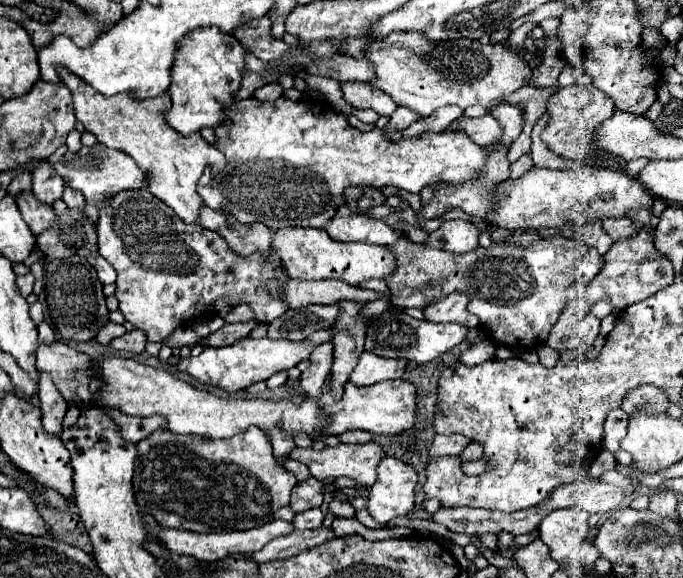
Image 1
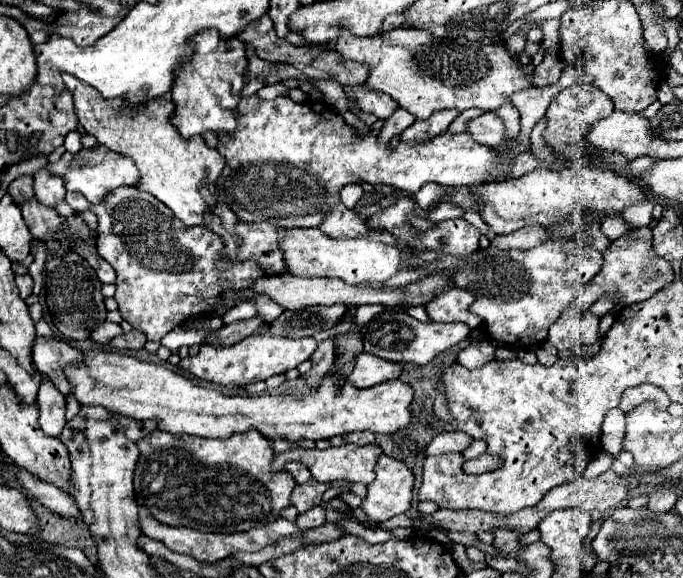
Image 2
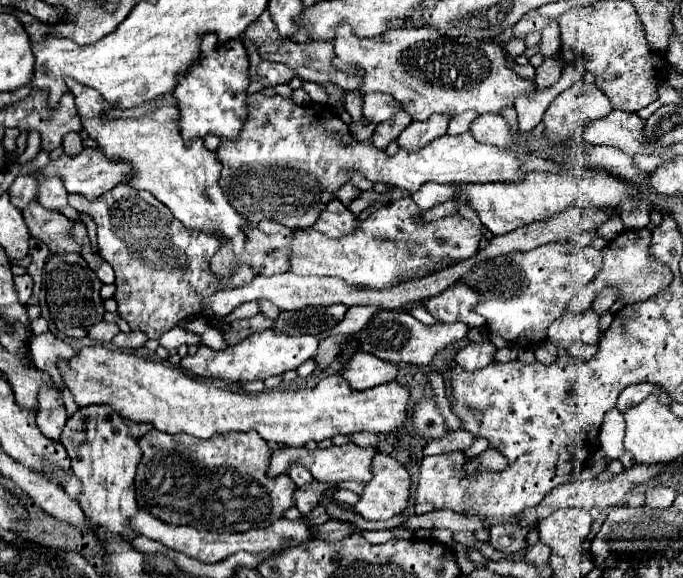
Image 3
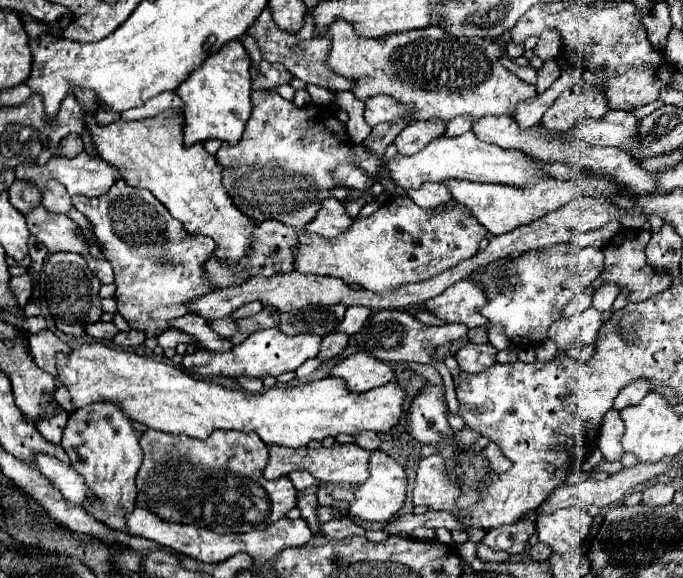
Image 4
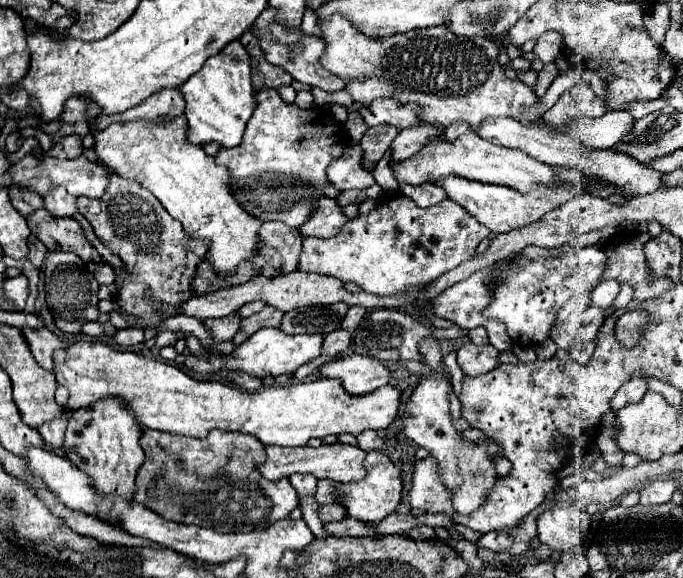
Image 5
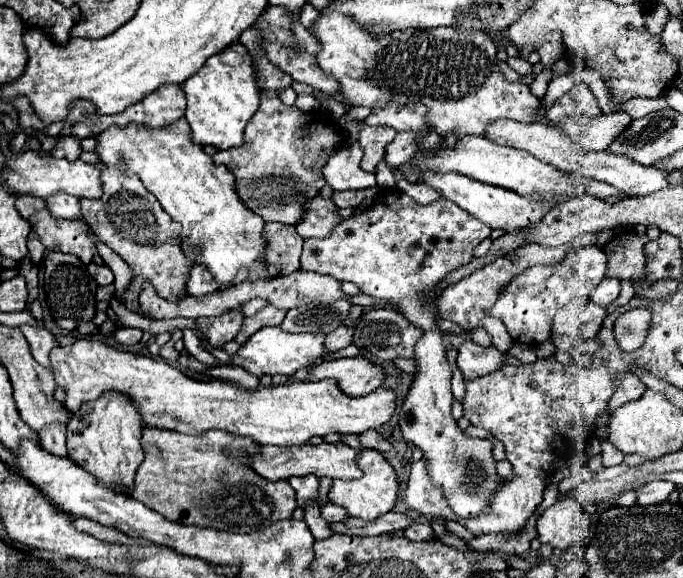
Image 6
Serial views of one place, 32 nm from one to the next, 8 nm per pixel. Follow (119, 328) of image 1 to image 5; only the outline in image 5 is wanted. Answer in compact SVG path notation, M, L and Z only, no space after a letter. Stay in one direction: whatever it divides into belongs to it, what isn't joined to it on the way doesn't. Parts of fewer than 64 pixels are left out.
M88 322L88 324L82 326L82 334L94 336L94 338L104 336L104 334L114 336L114 334L116 334L116 328L114 328L110 322L106 322L106 324L100 324L100 322Z

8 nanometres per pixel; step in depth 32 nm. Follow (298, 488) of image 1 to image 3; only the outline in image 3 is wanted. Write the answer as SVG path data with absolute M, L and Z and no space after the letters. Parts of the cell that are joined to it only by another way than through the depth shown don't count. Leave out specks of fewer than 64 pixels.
M310 482L302 488L296 488L294 492L294 506L300 510L300 514L308 514L312 508L318 506L320 496L324 494L324 488L328 488L328 484L320 484L320 482Z

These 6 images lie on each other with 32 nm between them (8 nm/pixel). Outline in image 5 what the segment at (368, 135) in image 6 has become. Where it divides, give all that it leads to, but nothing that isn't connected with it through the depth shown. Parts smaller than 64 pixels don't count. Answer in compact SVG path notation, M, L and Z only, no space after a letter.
M380 124L380 126L368 128L368 132L364 134L364 138L360 142L366 162L378 162L398 132L400 132L400 128L390 126L390 124Z

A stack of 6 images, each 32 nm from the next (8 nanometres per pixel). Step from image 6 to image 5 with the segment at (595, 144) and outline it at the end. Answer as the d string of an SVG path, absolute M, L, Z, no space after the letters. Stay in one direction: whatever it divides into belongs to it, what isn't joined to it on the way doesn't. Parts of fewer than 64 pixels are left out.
M610 110L600 118L578 118L566 130L574 140L580 140L588 148L610 148L632 132L634 118L626 110Z

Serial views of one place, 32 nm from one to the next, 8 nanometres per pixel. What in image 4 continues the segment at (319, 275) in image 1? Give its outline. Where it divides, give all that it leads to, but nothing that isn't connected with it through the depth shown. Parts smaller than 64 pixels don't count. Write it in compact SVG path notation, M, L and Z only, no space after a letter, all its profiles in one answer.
M408 196L384 202L368 218L356 218L352 228L340 238L324 238L312 232L298 234L294 270L300 274L336 276L346 284L358 284L372 292L386 292L408 282L428 280L478 252L480 240L486 236L484 226L450 206L438 216L418 208Z

